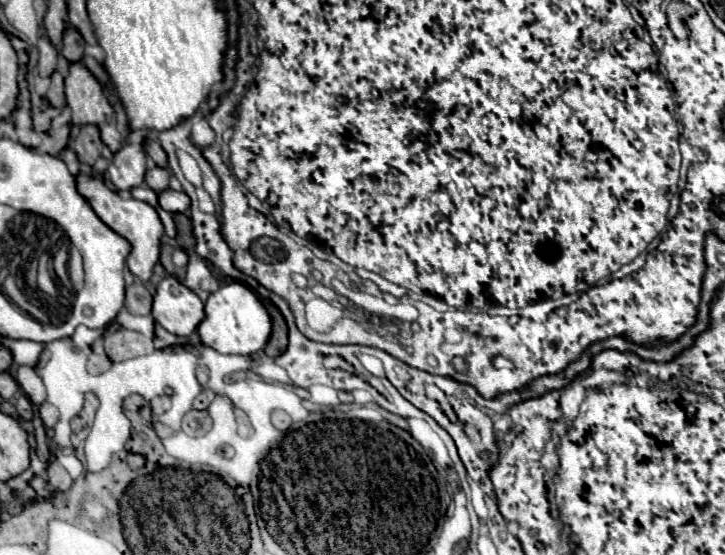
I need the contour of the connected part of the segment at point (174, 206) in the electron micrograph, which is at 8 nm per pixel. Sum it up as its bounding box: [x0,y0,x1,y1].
[159,190,189,214]

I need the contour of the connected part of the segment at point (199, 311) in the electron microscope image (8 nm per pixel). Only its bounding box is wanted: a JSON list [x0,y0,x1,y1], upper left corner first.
[153,276,205,336]

